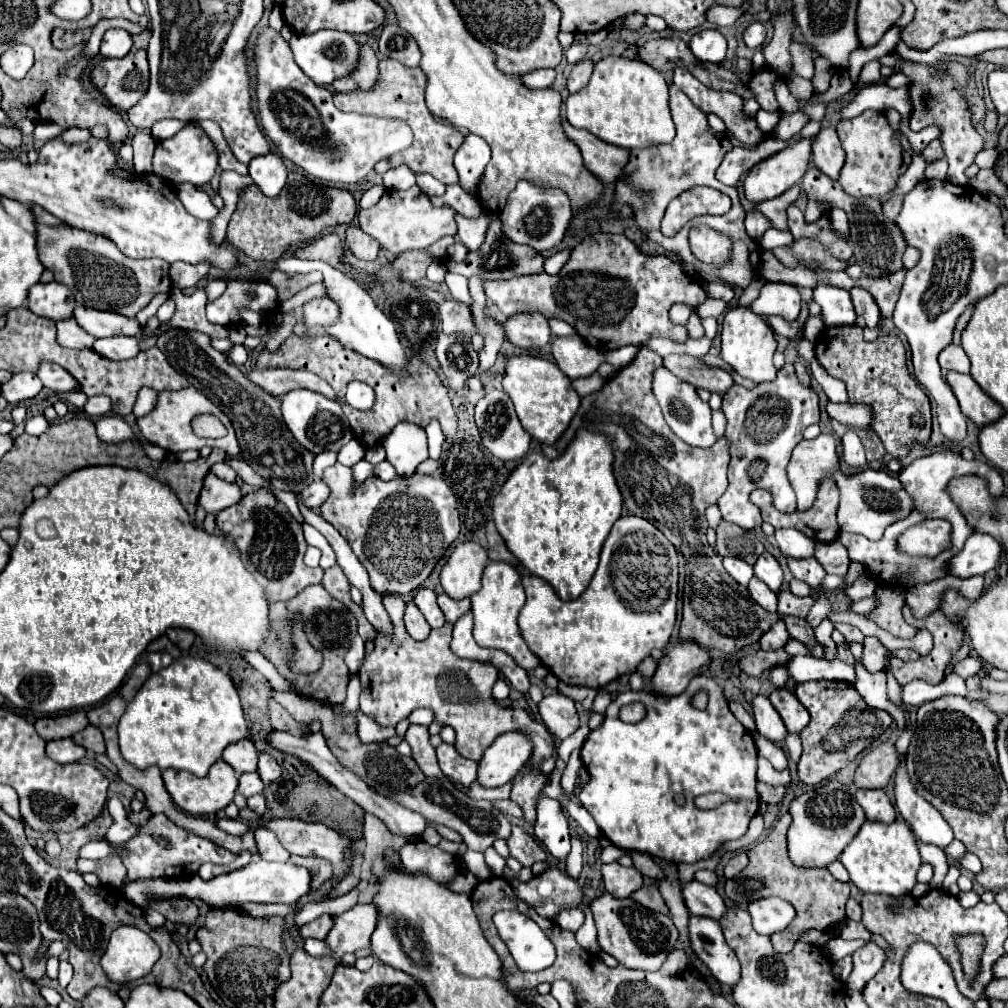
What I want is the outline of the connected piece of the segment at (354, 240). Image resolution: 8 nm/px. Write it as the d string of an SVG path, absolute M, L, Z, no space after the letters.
M349 225L345 237L347 237L347 247L349 247L349 251L351 251L357 259L371 261L371 259L377 257L377 253L379 253L379 243L373 241L371 235L363 233L357 225Z

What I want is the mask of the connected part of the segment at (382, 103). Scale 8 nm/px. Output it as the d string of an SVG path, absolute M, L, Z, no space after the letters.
M383 59L379 63L379 85L375 85L375 89L371 89L371 93L335 93L335 105L347 113L401 119L411 127L411 131L413 131L411 147L407 147L403 153L391 155L391 157L379 161L375 165L377 173L385 173L391 167L407 163L415 173L423 173L423 171L431 173L445 185L459 183L459 175L453 165L453 155L465 141L465 135L459 129L455 129L453 125L439 121L431 115L431 111L425 105L425 85L427 85L427 77L419 67L411 69L411 67L401 65L395 59Z

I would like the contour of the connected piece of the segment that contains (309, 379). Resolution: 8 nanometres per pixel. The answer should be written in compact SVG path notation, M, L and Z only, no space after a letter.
M251 369L247 373L247 377L251 377L251 381L255 381L259 387L267 389L267 393L275 393L275 397L283 397L285 393L289 393L293 389L311 389L311 391L317 391L317 393L337 401L337 395L333 393L331 385L309 371Z

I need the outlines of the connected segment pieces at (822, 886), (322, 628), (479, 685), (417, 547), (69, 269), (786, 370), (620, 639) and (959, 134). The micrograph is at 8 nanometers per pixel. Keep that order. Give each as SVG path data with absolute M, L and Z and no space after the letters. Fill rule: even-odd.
M783 813L773 831L763 841L759 841L755 847L749 849L749 865L737 877L725 883L727 897L743 909L747 907L749 901L767 895L777 895L795 907L797 915L791 921L791 925L781 933L773 935L773 947L777 953L789 953L791 947L797 943L799 935L807 929L829 931L831 927L841 923L845 919L845 903L849 899L849 883L837 881L827 869L799 869L789 861L787 843L785 843L785 833L789 825L791 825L791 815Z
M311 585L305 591L301 591L297 597L293 597L291 601L283 601L283 603L273 603L271 605L271 621L273 621L273 631L291 633L291 625L281 622L283 619L291 619L293 613L299 613L303 623L305 623L305 635L309 639L309 643L323 651L323 665L319 667L319 671L315 673L297 673L289 668L288 663L279 660L280 649L276 645L261 645L261 653L275 666L281 675L285 675L289 681L295 683L297 693L307 695L315 701L321 703L329 703L329 705L339 705L345 701L345 689L349 683L349 669L345 665L345 653L351 647L353 637L357 635L357 619L355 615L337 599L333 599L323 585Z
M385 595L383 605L393 621L395 637L391 641L387 641L385 637L377 637L375 651L369 653L363 661L363 667L359 671L363 679L361 709L365 713L375 715L375 719L381 725L395 727L413 709L429 707L437 723L443 721L445 725L451 725L455 729L457 753L473 761L477 761L477 753L483 753L493 743L493 737L499 737L509 731L521 731L523 735L527 735L533 749L525 767L511 781L513 783L511 799L521 807L523 821L533 825L537 817L535 807L543 797L543 787L547 787L549 783L549 775L543 773L537 765L543 759L553 757L555 753L553 737L547 731L547 727L531 719L525 709L503 707L495 701L491 689L499 677L497 669L487 663L455 657L449 649L451 629L453 629L451 623L445 623L441 629L435 629L435 637L427 637L425 641L415 641L413 637L409 637L403 625L405 601L399 595ZM365 673L367 673L367 681L365 681Z
M337 463L333 467L327 467L321 479L331 489L331 497L319 509L323 519L329 521L349 541L351 549L369 571L373 589L379 593L407 595L415 591L429 577L429 573L433 571L437 561L443 557L447 547L459 537L459 511L457 511L455 495L441 477L417 475L417 473L413 477L395 477L391 481L371 477L361 485L353 487L355 481L353 481L351 467Z
M37 223L37 251L43 267L53 271L55 281L65 285L73 293L77 303L85 307L135 317L137 311L141 311L153 299L153 295L161 291L169 293L169 263L165 263L163 259L129 259L119 251L111 251L111 241L93 231L67 227L65 223L53 225L53 227Z
M785 363L775 381L759 383L753 389L733 385L723 395L723 413L727 417L725 439L729 441L729 487L721 495L717 507L725 521L739 525L741 529L759 529L761 511L749 501L753 489L765 489L773 495L773 507L781 513L795 511L795 493L787 481L785 467L791 459L791 451L803 439L803 431L819 423L819 395L803 385L795 375L793 365Z
M623 515L615 521L603 545L599 567L579 599L565 603L553 593L553 587L547 581L535 575L523 577L523 587L527 593L527 603L519 613L523 639L541 659L541 663L549 667L555 677L559 677L559 681L567 685L603 689L607 683L635 673L637 665L649 657L651 649L663 649L667 645L677 615L677 581L677 551L667 537L643 517Z
M901 59L901 73L905 73L911 79L909 83L909 95L913 105L913 111L909 117L911 129L921 131L929 125L937 125L941 129L941 145L949 161L947 181L961 187L969 185L965 169L974 163L977 153L983 149L983 143L985 143L983 137L971 125L971 105L965 95L965 89L969 83L969 69L959 61L951 61L943 69L943 67L929 67L923 63Z

